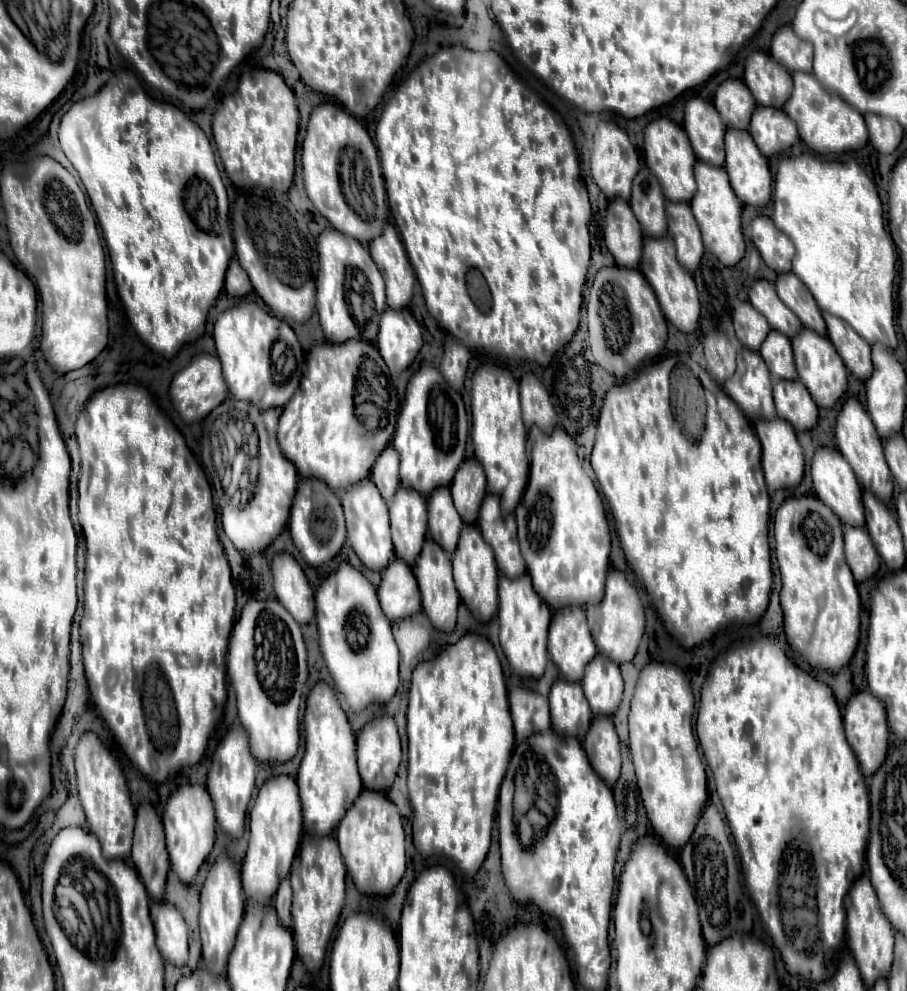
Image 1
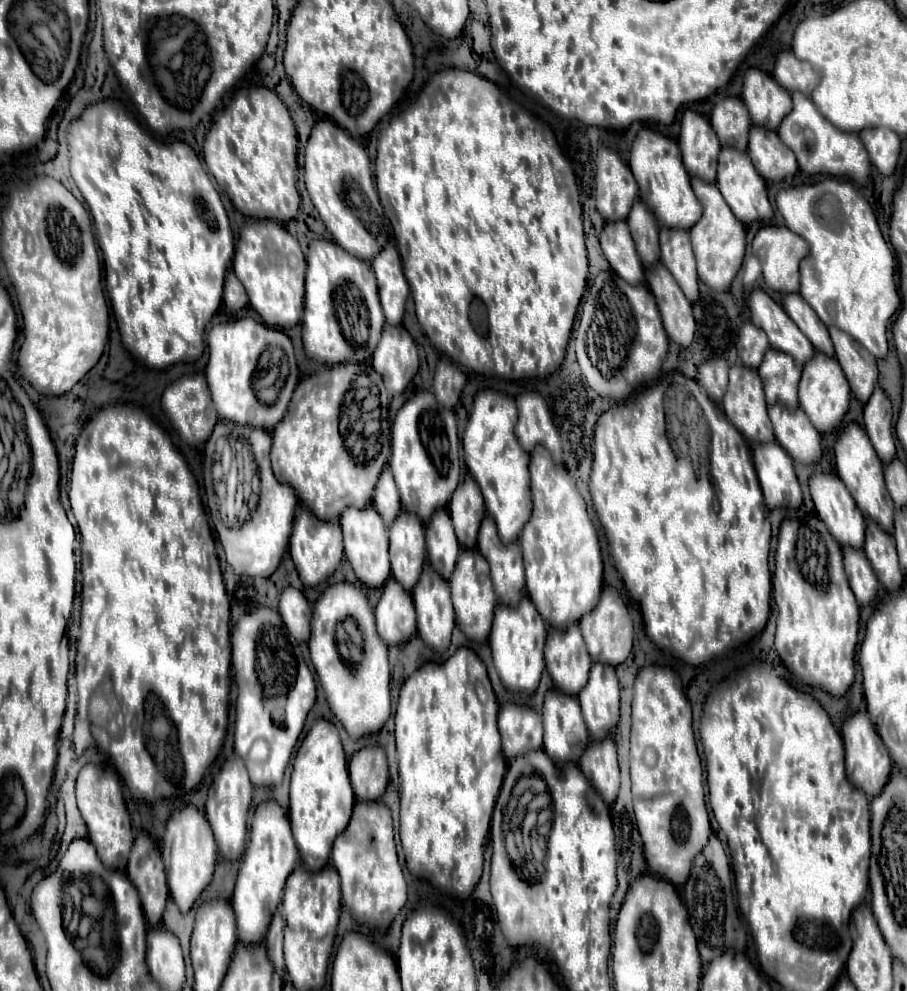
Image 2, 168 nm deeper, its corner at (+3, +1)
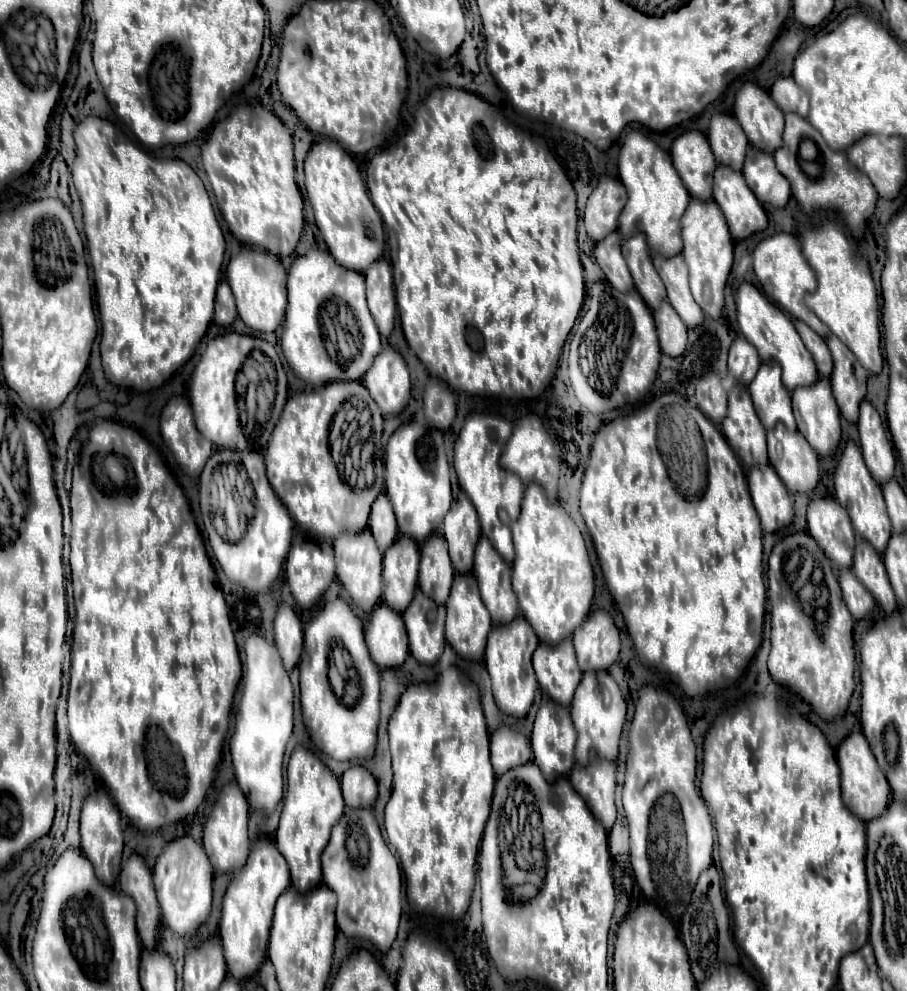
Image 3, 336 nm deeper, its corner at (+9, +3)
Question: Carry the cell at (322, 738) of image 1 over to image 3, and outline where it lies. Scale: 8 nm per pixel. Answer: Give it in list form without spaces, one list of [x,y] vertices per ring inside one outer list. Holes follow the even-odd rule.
[[[297,746],[287,764],[287,796],[275,842],[291,870],[291,884],[305,894],[321,882],[321,852],[329,842],[333,824],[343,816],[345,802],[339,778],[305,746]]]

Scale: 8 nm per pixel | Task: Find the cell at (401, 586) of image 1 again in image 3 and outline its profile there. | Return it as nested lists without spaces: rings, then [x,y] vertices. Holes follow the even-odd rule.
[[[385,602],[377,604],[377,608],[371,612],[365,628],[365,640],[377,666],[401,666],[409,654],[401,614],[393,612],[393,608],[389,608]]]

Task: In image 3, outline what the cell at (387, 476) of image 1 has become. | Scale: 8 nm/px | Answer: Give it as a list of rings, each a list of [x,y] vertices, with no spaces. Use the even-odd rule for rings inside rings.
[[[381,492],[381,496],[377,496],[377,500],[373,502],[369,516],[369,530],[373,532],[381,552],[385,552],[385,548],[389,548],[397,538],[397,522],[393,516],[393,506],[389,504],[385,492]]]

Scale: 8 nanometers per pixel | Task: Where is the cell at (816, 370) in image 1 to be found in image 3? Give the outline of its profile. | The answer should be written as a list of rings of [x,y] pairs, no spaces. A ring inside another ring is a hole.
[[[823,376],[817,378],[815,384],[811,386],[799,386],[793,390],[793,414],[797,420],[799,432],[807,438],[807,442],[813,446],[813,450],[819,456],[829,456],[839,440],[841,440],[841,414],[837,408],[837,402],[833,400],[833,390],[831,390],[831,380],[825,380]]]

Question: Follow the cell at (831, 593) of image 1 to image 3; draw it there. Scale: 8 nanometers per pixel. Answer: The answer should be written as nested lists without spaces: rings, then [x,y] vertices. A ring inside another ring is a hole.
[[[797,532],[791,536],[785,536],[781,542],[775,544],[771,556],[769,556],[769,604],[771,604],[771,654],[769,654],[769,672],[775,682],[791,688],[793,692],[801,694],[803,700],[807,700],[813,710],[825,718],[831,720],[835,716],[845,714],[849,698],[853,694],[855,682],[855,652],[853,652],[853,616],[849,616],[849,610],[845,608],[845,600],[841,596],[841,588],[837,584],[837,576],[833,574],[833,566],[829,564],[829,558],[821,548],[817,548],[817,542],[809,532]],[[791,580],[803,580],[801,590],[791,586]]]

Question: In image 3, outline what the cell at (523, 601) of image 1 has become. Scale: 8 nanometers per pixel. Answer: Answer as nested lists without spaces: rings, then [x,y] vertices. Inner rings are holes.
[[[517,616],[513,624],[495,624],[493,630],[489,632],[487,650],[485,650],[485,666],[491,676],[495,702],[509,716],[523,718],[533,704],[535,690],[537,690],[537,678],[531,666],[531,656],[537,644],[539,644],[537,634],[533,632],[533,628],[529,628],[529,622],[521,616]]]

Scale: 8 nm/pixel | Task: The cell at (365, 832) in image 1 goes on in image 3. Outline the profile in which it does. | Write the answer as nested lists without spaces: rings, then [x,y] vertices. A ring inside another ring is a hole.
[[[371,808],[347,810],[341,816],[333,826],[321,862],[323,882],[337,894],[337,926],[347,938],[369,940],[381,952],[387,952],[397,936],[401,918],[401,874]]]

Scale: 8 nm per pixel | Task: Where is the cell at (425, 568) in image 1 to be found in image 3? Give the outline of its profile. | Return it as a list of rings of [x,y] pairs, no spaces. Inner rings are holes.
[[[421,590],[415,592],[409,608],[403,612],[403,620],[409,634],[409,650],[419,664],[435,664],[445,646],[445,606],[437,604]]]

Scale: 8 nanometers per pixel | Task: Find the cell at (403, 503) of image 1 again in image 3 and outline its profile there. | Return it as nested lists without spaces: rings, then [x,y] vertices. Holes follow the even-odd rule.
[[[397,536],[383,556],[383,600],[397,612],[405,612],[417,588],[419,544]]]

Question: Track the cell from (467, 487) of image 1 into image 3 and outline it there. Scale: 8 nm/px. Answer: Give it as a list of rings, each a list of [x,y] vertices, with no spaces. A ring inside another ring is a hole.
[[[461,492],[443,522],[443,538],[447,540],[449,556],[457,572],[467,574],[473,570],[473,550],[479,536],[481,526],[477,520],[477,510],[473,508],[471,500]]]

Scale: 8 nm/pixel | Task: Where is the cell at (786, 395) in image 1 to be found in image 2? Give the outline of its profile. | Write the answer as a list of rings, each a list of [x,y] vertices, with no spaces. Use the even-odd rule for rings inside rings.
[[[775,404],[769,406],[769,418],[777,444],[793,458],[793,462],[809,466],[821,460],[821,436],[801,408],[791,412],[785,406]]]

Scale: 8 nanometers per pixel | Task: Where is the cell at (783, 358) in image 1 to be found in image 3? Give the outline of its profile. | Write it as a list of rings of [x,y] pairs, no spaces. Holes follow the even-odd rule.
[[[775,360],[761,364],[757,376],[749,384],[749,394],[755,404],[757,416],[767,430],[777,422],[783,422],[789,430],[797,428],[791,410],[791,396],[781,380],[781,368]]]

